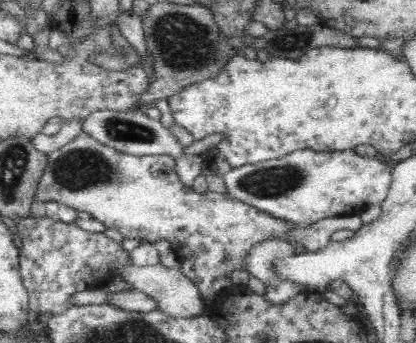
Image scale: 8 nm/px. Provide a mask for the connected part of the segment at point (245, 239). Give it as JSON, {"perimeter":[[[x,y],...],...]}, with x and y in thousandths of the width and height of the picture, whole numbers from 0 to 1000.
{"perimeter":[[[197,382],[178,411],[159,417],[144,434],[130,434],[115,452],[115,481],[101,510],[84,563],[87,586],[111,592],[130,586],[171,603],[185,618],[207,615],[231,644],[252,650],[257,662],[284,665],[298,697],[341,694],[356,706],[401,700],[425,732],[435,761],[438,799],[459,813],[476,837],[486,866],[495,872],[500,910],[524,901],[531,883],[514,851],[512,822],[531,805],[555,808],[570,781],[589,781],[587,755],[601,726],[644,700],[668,694],[685,700],[692,673],[704,668],[688,644],[656,636],[618,603],[558,577],[553,566],[534,569],[514,560],[481,566],[442,548],[428,516],[425,481],[416,452],[313,452],[272,429],[240,417]]]}

